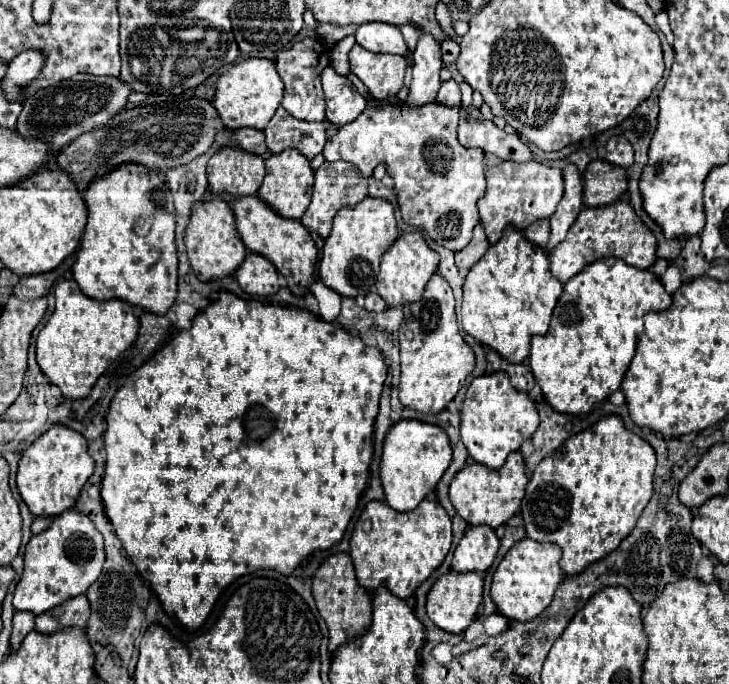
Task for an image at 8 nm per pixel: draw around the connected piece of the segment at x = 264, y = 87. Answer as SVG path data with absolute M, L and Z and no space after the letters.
M247 58L233 64L225 74L217 80L217 92L213 104L229 130L237 128L257 128L263 130L271 118L271 114L279 108L283 100L283 80L277 74L275 62L267 58Z

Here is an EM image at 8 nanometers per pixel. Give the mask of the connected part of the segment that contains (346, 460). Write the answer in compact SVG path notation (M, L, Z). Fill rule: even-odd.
M221 290L219 298L211 300L205 310L193 318L191 328L179 330L171 342L159 348L149 362L129 376L129 380L113 396L107 412L101 498L125 554L137 566L137 572L149 580L165 612L177 616L187 628L197 630L209 616L217 596L237 576L259 568L273 568L281 574L291 574L307 554L313 550L327 550L343 538L347 524L357 510L357 500L367 486L373 456L373 422L379 410L385 376L387 366L381 350L367 346L359 336L353 336L339 324L325 322L309 310L243 300L227 290Z

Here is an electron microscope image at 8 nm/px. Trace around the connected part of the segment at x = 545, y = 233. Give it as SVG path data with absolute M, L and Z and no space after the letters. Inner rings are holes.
M545 218L545 220L537 220L537 222L533 222L529 228L523 230L525 238L527 238L529 242L541 246L541 248L547 248L549 232L551 232L551 230L549 230L549 220L547 220L547 218Z

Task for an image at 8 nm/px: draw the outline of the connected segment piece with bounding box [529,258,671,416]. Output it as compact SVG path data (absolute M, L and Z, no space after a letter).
M599 258L573 276L563 286L549 332L531 340L529 366L553 410L579 416L609 398L621 386L635 356L643 316L649 310L665 310L669 304L671 296L653 272L637 270L617 258Z

